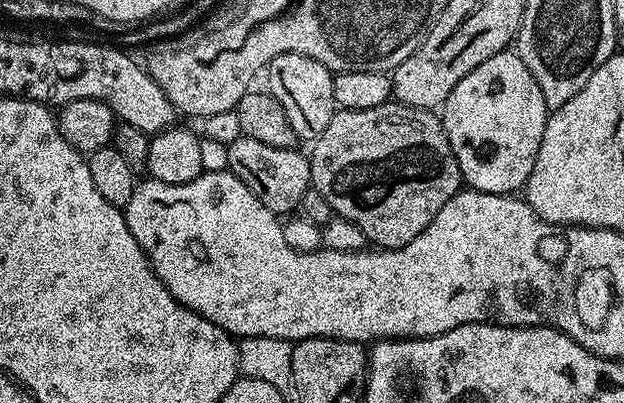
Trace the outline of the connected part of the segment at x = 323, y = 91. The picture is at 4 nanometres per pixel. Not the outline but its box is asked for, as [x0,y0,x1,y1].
[265,54,336,140]

